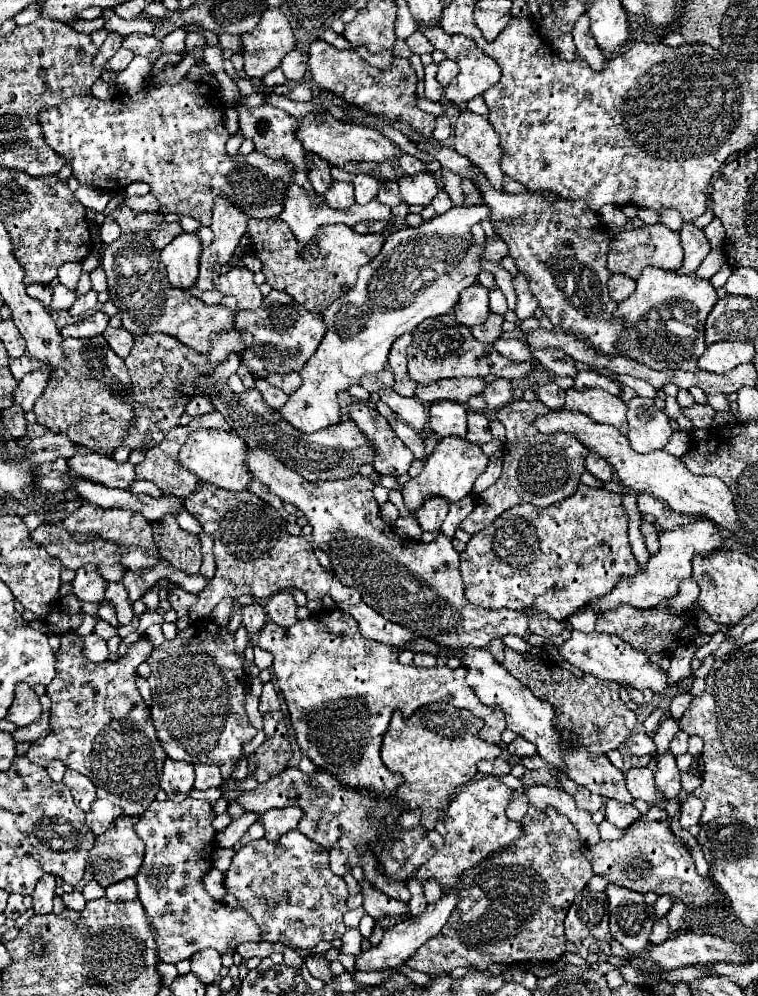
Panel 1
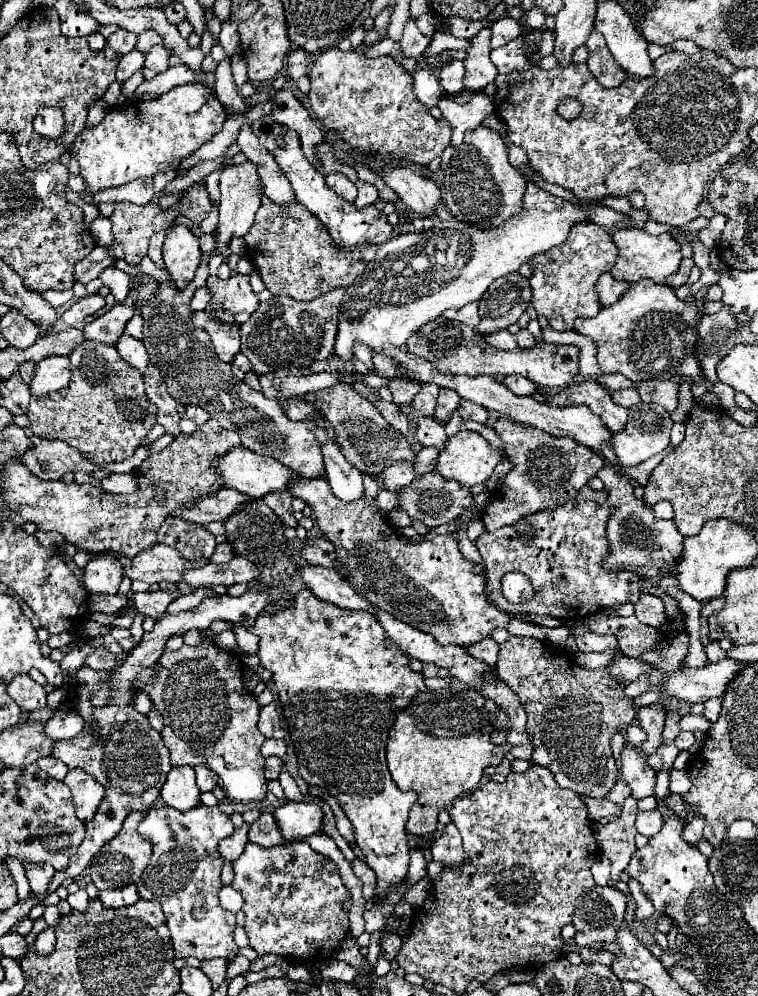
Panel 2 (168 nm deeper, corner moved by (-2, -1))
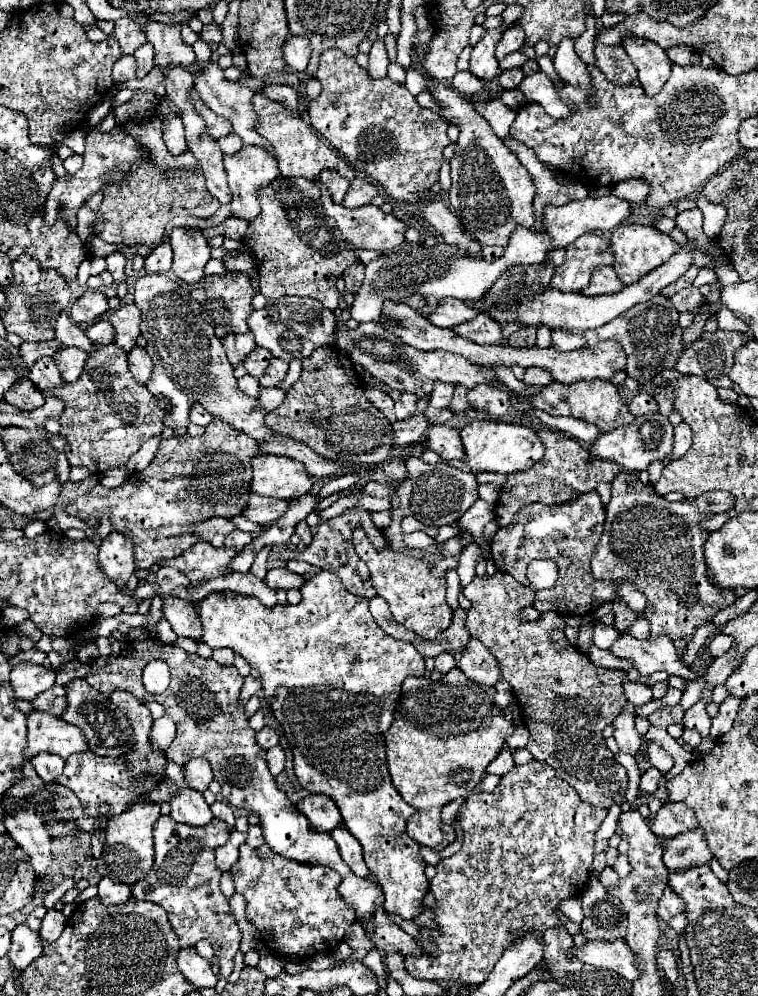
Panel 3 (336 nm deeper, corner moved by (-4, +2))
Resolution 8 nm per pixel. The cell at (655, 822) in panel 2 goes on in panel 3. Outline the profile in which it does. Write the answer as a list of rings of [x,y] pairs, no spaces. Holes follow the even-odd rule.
[[[667,803],[649,821],[649,827],[655,835],[675,837],[683,831],[697,827],[695,811],[691,811],[691,807],[687,807],[685,803]]]

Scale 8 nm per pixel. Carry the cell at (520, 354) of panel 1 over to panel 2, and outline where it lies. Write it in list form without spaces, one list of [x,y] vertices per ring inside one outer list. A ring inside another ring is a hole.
[[[497,330],[493,334],[485,334],[485,342],[489,342],[493,348],[501,348],[501,350],[515,350],[517,348],[513,334],[507,330]]]

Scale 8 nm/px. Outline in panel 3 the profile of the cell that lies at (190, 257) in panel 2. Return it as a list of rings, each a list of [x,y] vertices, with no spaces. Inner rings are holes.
[[[173,229],[169,235],[173,247],[173,273],[185,283],[199,283],[203,267],[209,261],[209,245],[199,229]]]

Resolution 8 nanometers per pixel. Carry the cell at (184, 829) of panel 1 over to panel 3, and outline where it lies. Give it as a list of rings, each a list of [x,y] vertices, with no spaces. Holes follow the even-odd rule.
[[[161,815],[153,827],[155,863],[147,877],[133,885],[135,899],[157,903],[167,911],[169,923],[181,941],[181,949],[193,947],[201,939],[211,943],[215,957],[219,959],[221,977],[225,979],[233,971],[233,957],[239,951],[241,931],[229,909],[227,897],[219,889],[221,871],[215,865],[213,851],[227,843],[229,835],[231,827],[217,817],[203,827],[193,827],[173,821],[171,815]]]

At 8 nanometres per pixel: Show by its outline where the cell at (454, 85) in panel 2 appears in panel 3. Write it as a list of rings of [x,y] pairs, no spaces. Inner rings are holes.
[[[457,71],[455,77],[451,79],[451,87],[455,91],[459,91],[463,97],[471,97],[477,91],[483,91],[485,83],[481,79],[477,79],[475,75],[471,75],[469,71]]]

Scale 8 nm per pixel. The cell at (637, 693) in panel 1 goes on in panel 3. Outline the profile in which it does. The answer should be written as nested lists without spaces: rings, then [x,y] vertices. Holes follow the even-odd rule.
[[[655,741],[649,743],[647,753],[649,753],[649,761],[651,761],[651,765],[657,767],[657,769],[661,769],[663,773],[667,773],[667,771],[673,767],[673,759],[671,759],[671,755],[669,755],[661,745],[657,745]]]

